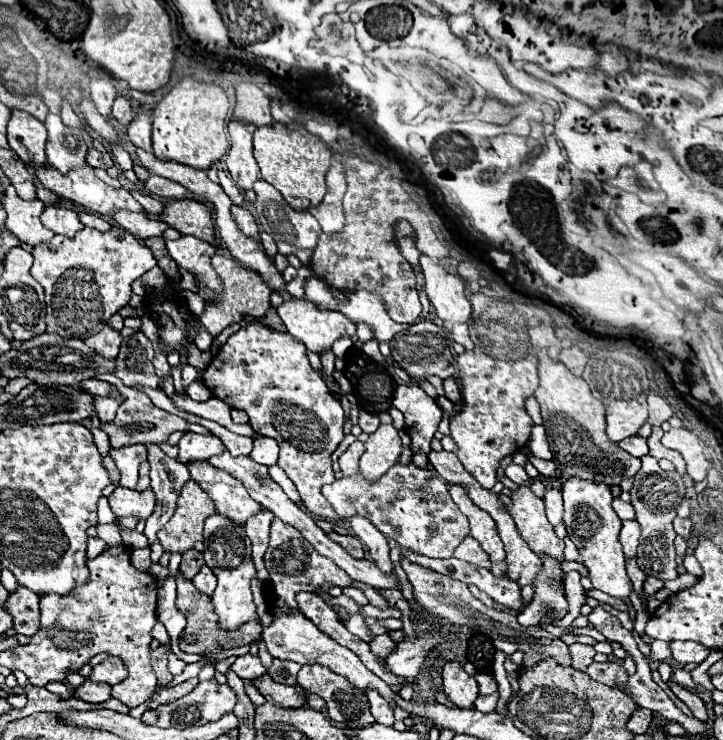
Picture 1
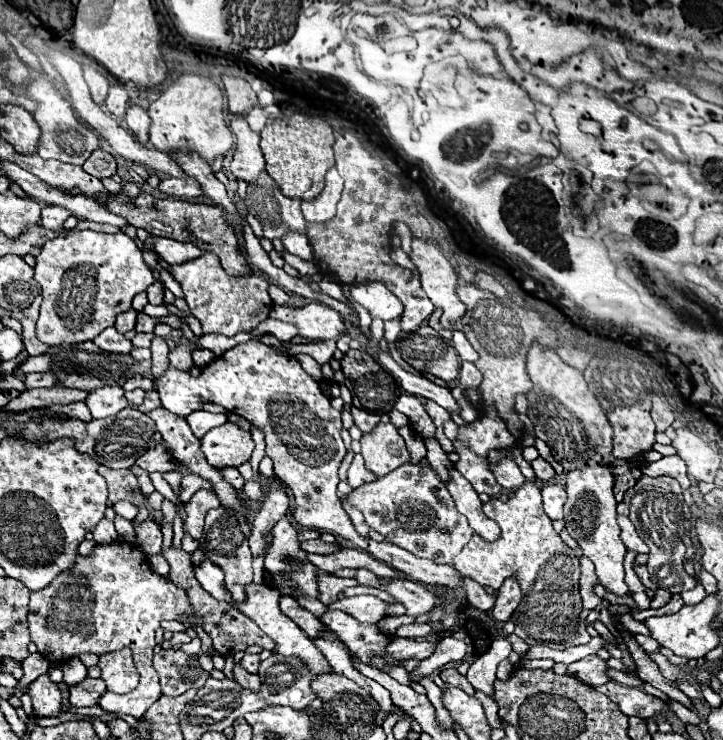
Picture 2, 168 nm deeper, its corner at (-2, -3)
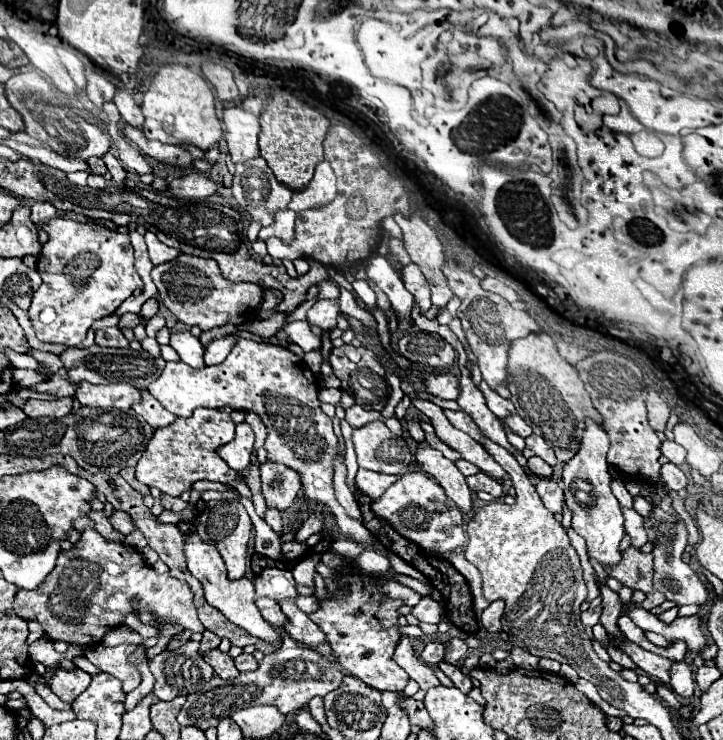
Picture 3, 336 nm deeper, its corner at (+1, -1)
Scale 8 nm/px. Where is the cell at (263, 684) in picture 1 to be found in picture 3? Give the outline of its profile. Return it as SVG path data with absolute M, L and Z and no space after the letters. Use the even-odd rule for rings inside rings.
M220 650L206 652L206 654L204 654L204 660L206 660L206 662L214 668L214 672L216 672L220 678L224 678L224 680L234 680L234 678L238 676L238 670L236 670L236 666L234 666L234 660L232 660L228 654L220 652Z

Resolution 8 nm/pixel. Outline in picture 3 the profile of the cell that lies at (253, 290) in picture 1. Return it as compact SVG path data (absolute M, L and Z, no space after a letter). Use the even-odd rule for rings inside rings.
M180 254L176 260L154 266L152 280L158 288L160 302L166 308L170 308L170 312L180 322L184 322L188 326L196 324L196 326L200 326L200 330L212 330L212 328L224 326L224 324L254 322L258 318L258 310L260 310L262 296L264 296L264 288L260 284L228 282L220 274L216 260L190 256L190 254ZM184 294L206 294L206 296L192 300L192 298L186 298Z

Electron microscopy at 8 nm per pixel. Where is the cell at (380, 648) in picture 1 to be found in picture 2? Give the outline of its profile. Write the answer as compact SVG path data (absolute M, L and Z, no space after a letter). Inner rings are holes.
M393 638L389 644L389 654L399 662L405 662L407 658L425 660L427 656L431 656L431 652L435 652L435 642L427 640L417 642L411 638Z

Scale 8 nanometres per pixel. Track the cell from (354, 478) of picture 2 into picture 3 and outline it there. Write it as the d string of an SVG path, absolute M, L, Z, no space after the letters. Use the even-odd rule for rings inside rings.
M360 468L356 474L356 488L370 496L370 498L378 498L378 494L384 494L384 490L396 480L396 476L388 476L388 474L380 474L380 472L370 472Z

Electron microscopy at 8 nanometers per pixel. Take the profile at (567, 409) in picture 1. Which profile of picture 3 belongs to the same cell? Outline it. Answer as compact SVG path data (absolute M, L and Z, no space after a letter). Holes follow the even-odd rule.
M546 332L528 334L526 338L512 342L508 360L508 390L512 392L510 400L514 402L518 414L532 426L536 436L546 440L562 464L578 452L586 420L590 418L602 424L602 416L592 406L576 368L558 354L554 340Z

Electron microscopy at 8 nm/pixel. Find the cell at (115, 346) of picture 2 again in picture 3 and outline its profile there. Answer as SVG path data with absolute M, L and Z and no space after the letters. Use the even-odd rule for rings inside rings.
M118 328L96 330L96 344L98 346L110 346L110 348L128 348L130 346Z

